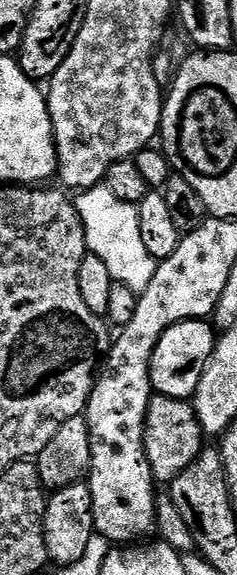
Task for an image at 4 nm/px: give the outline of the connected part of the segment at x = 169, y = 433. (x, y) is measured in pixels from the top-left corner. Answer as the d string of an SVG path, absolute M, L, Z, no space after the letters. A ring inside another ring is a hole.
M155 394L151 399L143 425L143 451L149 460L151 475L156 483L170 484L205 448L205 435L194 405L182 398Z

